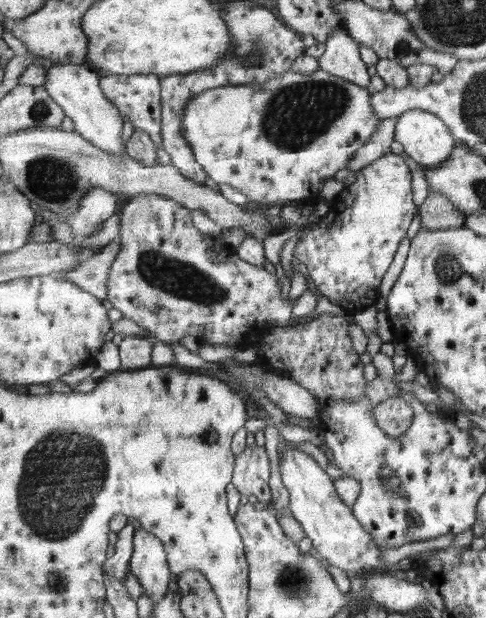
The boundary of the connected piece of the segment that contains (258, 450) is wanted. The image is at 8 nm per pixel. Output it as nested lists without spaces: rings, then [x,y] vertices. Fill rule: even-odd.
[[[254,443],[236,456],[233,484],[242,495],[254,495],[258,501],[270,504],[270,477],[272,459],[264,446]]]

